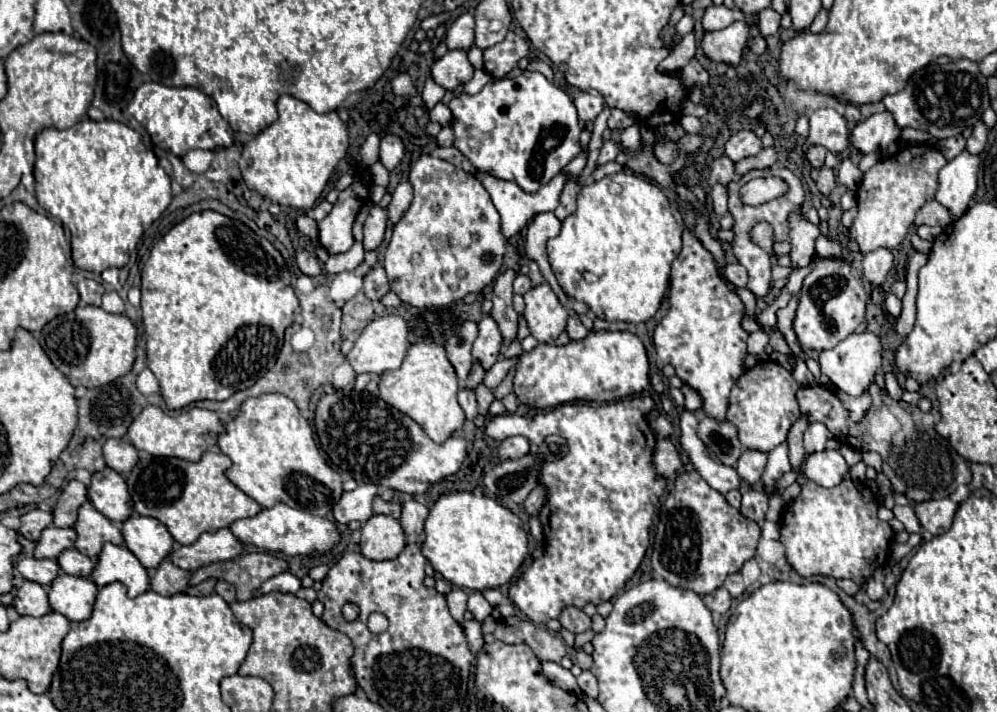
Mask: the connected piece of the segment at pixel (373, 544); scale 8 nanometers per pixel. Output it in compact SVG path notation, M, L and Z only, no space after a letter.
M375 514L363 524L359 546L369 560L393 560L407 546L407 536L397 518Z

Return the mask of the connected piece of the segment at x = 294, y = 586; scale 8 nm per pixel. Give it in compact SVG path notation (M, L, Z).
M283 572L283 574L277 574L275 578L269 578L259 590L257 594L267 594L267 592L297 592L301 588L301 578L289 574L289 572Z

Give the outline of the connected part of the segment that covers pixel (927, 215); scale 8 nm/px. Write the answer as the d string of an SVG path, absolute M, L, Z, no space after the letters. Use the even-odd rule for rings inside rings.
M929 200L915 216L915 226L927 224L927 226L941 226L945 228L949 222L953 222L949 210L941 206L937 200Z

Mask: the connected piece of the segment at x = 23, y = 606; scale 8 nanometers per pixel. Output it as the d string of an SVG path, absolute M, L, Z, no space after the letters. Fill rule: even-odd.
M25 582L15 596L15 608L19 614L27 614L27 616L45 616L51 612L51 604L49 604L49 596L47 590L37 584L37 582Z

